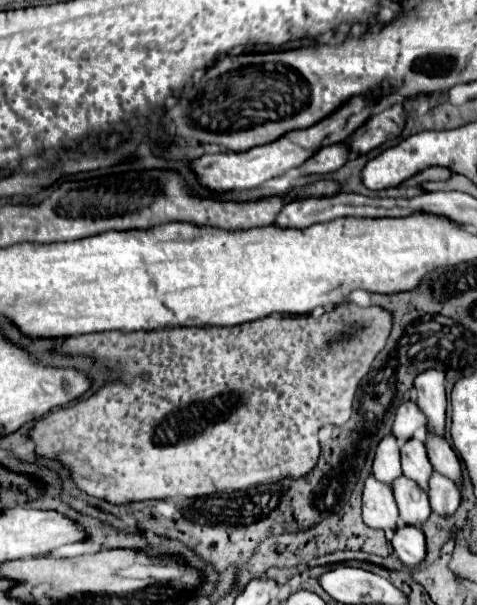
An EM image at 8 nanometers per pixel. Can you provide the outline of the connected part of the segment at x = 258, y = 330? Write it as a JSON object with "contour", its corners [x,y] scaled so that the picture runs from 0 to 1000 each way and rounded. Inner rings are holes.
{"contour":[[[734,501],[704,504],[692,517],[675,524],[654,524],[654,521],[625,521],[625,524],[553,524],[528,534],[478,540],[478,544],[344,544],[327,550],[201,550],[201,554],[168,554],[168,557],[147,557],[134,567],[117,570],[113,580],[122,587],[189,587],[197,590],[210,603],[231,610],[256,610],[256,600],[277,600],[252,623],[239,630],[222,630],[197,653],[189,653],[176,663],[164,663],[147,673],[130,673],[122,679],[109,679],[92,693],[75,696],[71,706],[59,709],[59,726],[75,736],[75,752],[96,755],[96,759],[117,759],[130,765],[134,775],[143,775],[151,795],[159,805],[201,825],[218,825],[239,835],[256,831],[277,831],[277,828],[306,828],[306,825],[356,825],[356,821],[419,821],[453,812],[495,812],[495,808],[516,808],[524,802],[537,802],[541,792],[566,775],[583,779],[583,795],[595,788],[629,792],[646,779],[654,779],[667,765],[671,755],[671,732],[667,732],[667,712],[675,702],[696,699],[696,702],[721,702],[734,693],[738,679],[738,663],[751,633],[759,623],[771,617],[788,583],[805,577],[809,560],[818,554],[822,540],[822,524],[809,511],[797,507],[751,507]]]}

